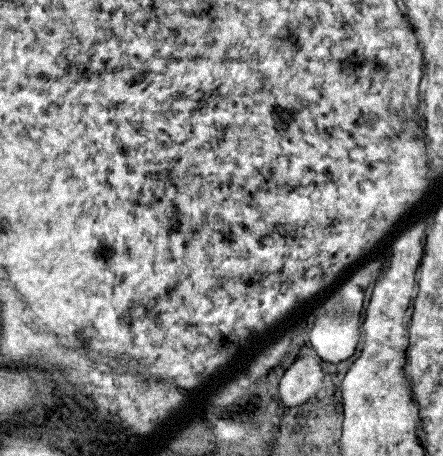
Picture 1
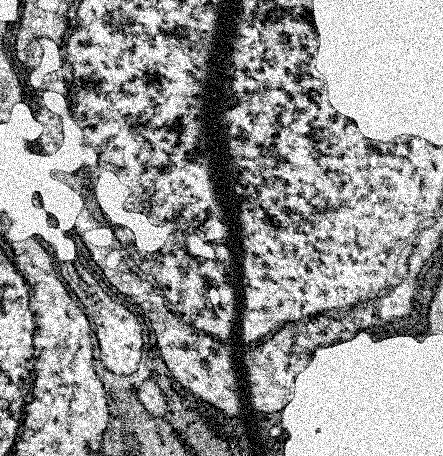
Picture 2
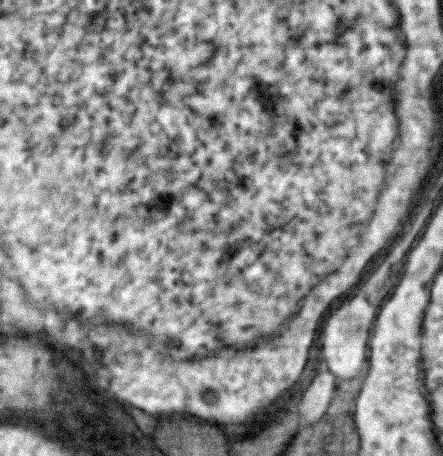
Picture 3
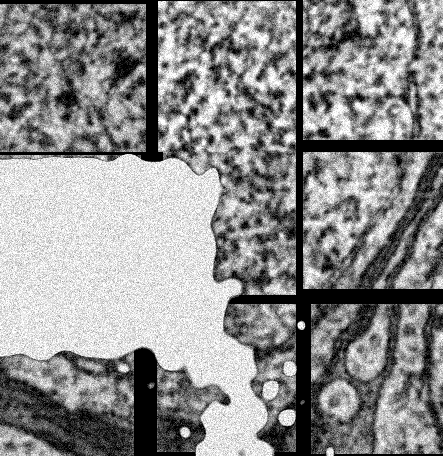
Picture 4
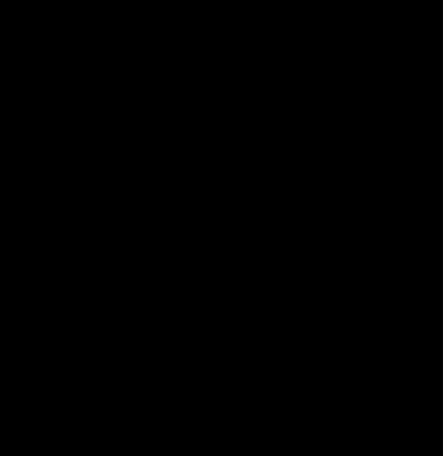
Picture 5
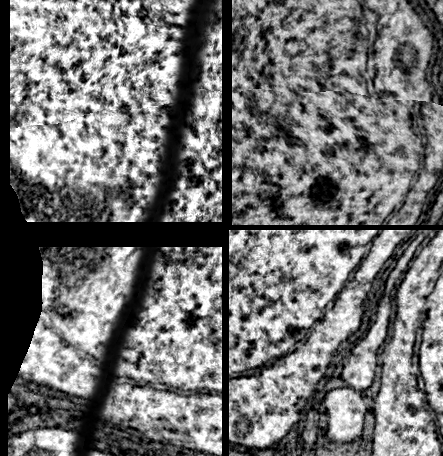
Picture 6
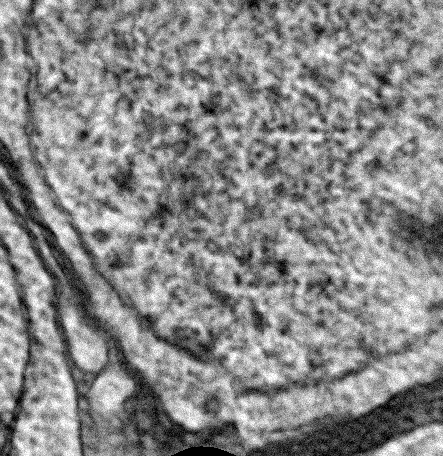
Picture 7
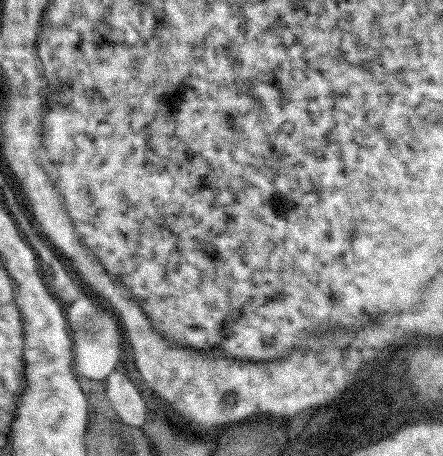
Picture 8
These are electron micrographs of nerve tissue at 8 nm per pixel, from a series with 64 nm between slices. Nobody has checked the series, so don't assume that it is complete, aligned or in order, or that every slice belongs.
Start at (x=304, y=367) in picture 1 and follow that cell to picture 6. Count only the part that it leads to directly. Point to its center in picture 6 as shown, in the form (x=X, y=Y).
(x=345, y=407)

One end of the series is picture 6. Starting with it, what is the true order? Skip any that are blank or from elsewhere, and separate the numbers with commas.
6, 7, 4, 1, 8, 3, 2

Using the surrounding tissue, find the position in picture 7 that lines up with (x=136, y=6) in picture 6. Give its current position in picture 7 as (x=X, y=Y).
(x=324, y=22)

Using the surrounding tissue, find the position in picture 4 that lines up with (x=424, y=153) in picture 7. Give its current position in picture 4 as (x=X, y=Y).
(x=21, y=141)

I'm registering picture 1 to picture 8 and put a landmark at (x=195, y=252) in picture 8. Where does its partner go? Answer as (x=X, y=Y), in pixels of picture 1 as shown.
(x=265, y=275)

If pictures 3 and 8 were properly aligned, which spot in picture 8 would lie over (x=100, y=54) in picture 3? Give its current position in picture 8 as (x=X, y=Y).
(x=342, y=54)

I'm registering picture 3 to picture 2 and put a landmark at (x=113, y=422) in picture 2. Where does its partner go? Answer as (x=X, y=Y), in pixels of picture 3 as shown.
(x=351, y=422)

